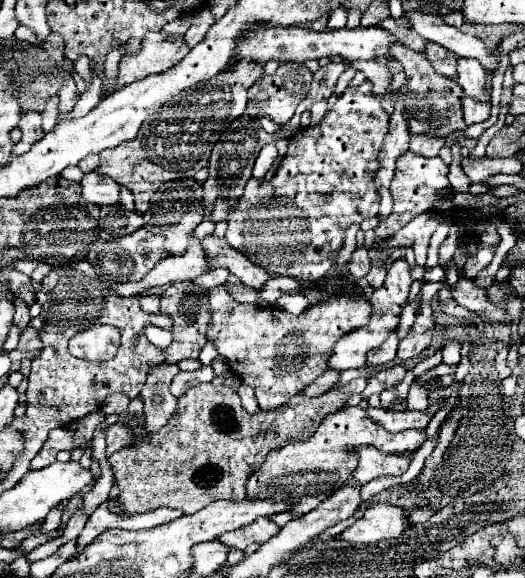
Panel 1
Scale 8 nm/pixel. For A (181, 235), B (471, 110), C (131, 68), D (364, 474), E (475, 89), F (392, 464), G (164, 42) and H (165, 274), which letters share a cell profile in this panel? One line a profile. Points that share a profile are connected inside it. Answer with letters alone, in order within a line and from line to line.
A
B
C G
D F
E
H

